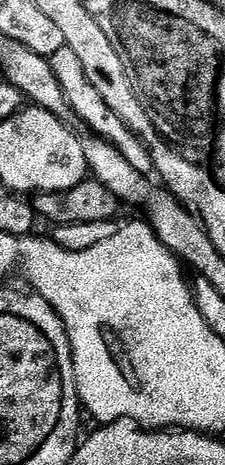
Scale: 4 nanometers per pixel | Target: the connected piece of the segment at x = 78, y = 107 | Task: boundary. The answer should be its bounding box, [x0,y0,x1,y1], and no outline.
[50,47,153,174]

